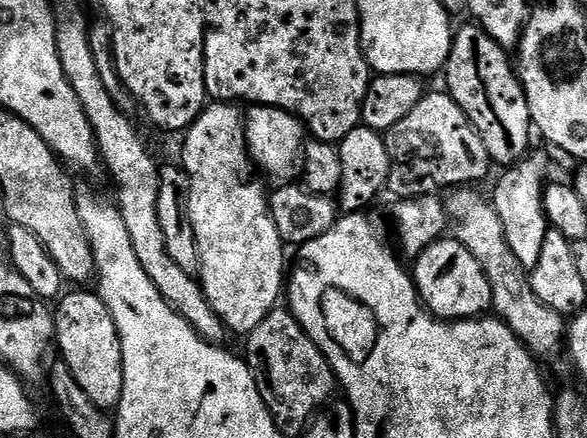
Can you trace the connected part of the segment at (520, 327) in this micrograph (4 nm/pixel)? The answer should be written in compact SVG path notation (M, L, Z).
M455 190L447 198L445 207L447 215L453 221L453 236L481 262L485 270L485 278L489 278L491 287L490 307L495 308L494 315L508 324L513 334L527 347L528 352L536 358L555 356L559 352L559 343L565 340L565 318L557 310L545 306L531 285L528 269L517 262L509 242L505 240L505 226L501 226L501 218L497 218L497 210L490 199L487 200L475 190Z

